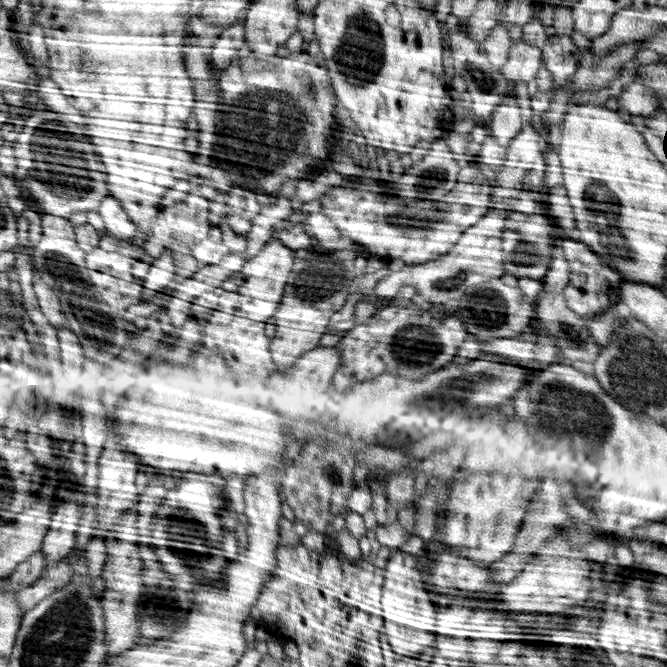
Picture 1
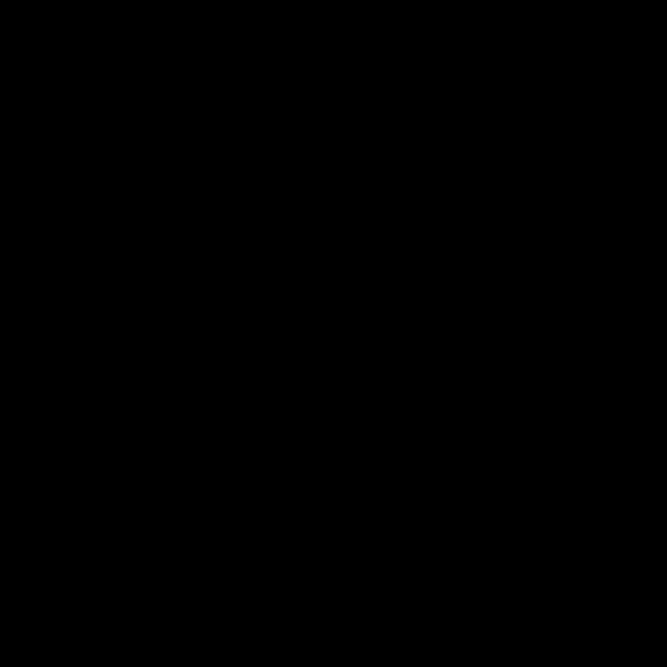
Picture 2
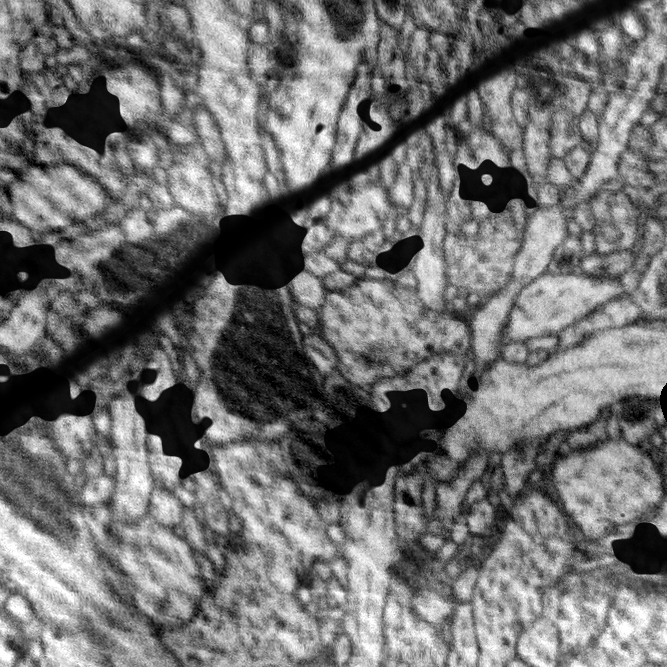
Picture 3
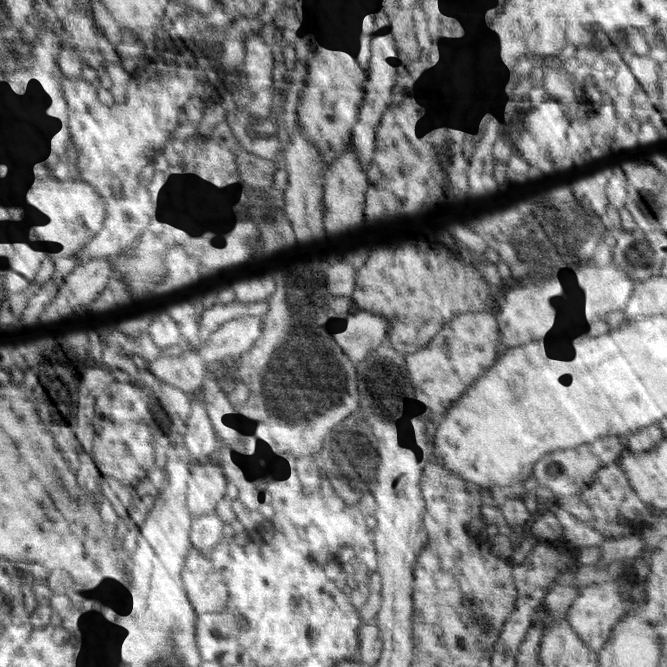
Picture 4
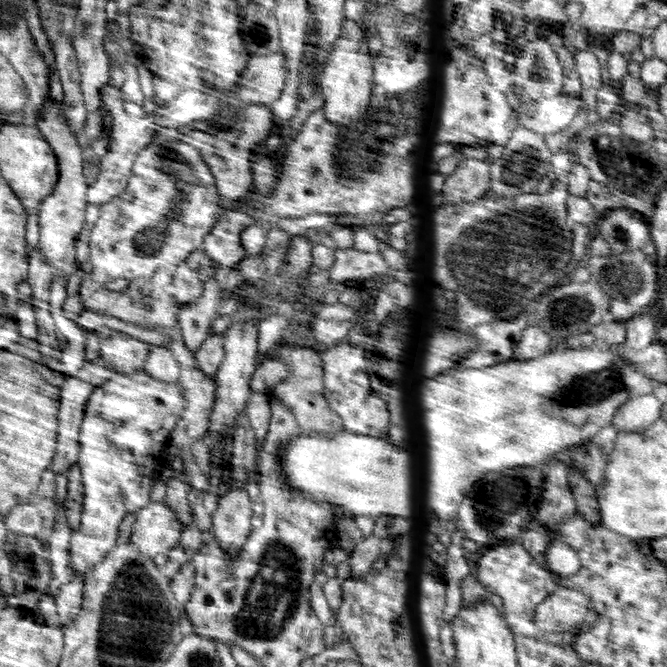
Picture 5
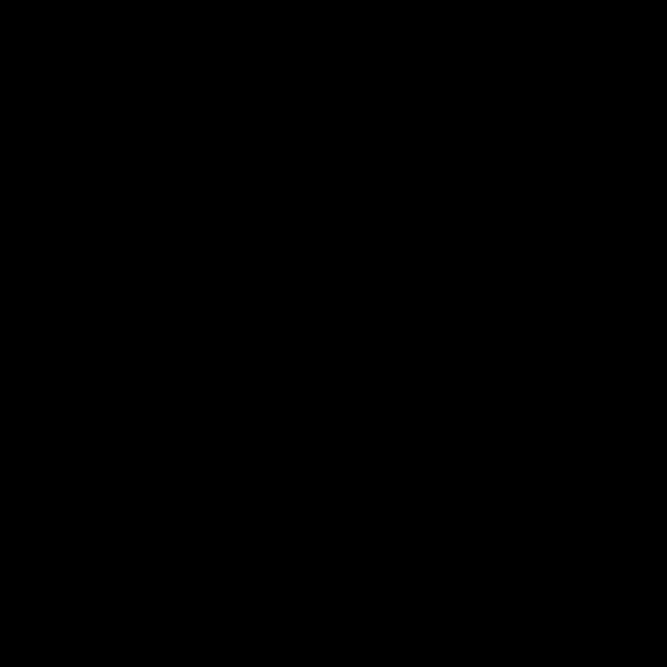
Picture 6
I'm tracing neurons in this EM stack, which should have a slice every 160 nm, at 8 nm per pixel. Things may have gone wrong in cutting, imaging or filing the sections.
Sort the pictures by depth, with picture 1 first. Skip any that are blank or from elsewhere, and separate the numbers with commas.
1, 5, 4, 3

